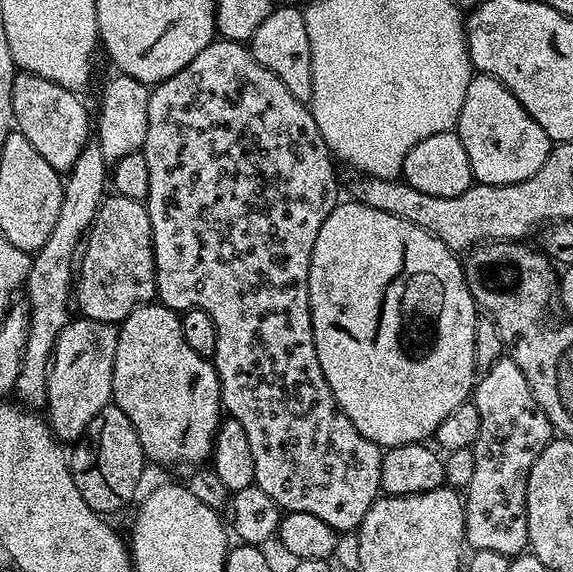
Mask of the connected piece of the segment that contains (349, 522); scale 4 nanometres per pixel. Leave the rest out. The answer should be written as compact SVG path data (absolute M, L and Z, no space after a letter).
M213 40L206 48L202 48L202 52L198 52L198 56L194 56L194 60L190 60L190 64L186 64L186 68L182 68L182 72L151 87L148 95L148 127L142 153L146 168L150 168L150 192L146 202L156 265L156 298L159 305L170 310L201 310L206 312L206 316L210 316L210 320L214 320L218 344L211 361L218 372L220 401L230 418L242 424L246 430L254 458L254 485L270 496L281 511L310 512L310 516L326 520L326 524L330 524L330 528L337 532L356 530L381 493L380 477L384 455L381 447L366 440L366 436L362 436L362 432L358 432L358 428L350 424L348 417L340 413L330 392L330 384L326 384L326 376L318 364L312 331L312 309L308 303L308 273L314 240L318 240L318 232L326 216L330 216L330 212L338 205L338 197L336 198L337 163L326 140L322 140L322 132L318 132L318 124L314 124L311 109L299 102L294 92L290 92L290 88L286 88L286 84L282 84L282 80L278 80L278 76L274 76L270 68L262 68L262 64L254 60L251 49L245 43Z

